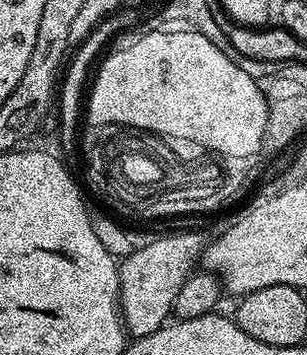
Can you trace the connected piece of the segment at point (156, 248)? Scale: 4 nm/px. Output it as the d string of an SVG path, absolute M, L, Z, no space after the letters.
M183 231L159 237L143 247L135 247L118 262L119 311L126 332L132 338L153 335L153 331L163 328L172 316L177 292L181 291L181 287L191 276L206 246L207 239L201 234Z

